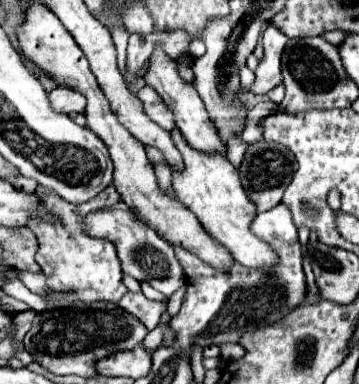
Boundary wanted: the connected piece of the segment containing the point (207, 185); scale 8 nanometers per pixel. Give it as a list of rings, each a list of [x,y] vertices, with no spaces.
[[[173,129],[173,137],[175,137],[175,145],[183,153],[183,161],[185,161],[183,171],[173,171],[175,197],[179,197],[179,201],[183,201],[187,205],[187,209],[191,209],[195,213],[195,217],[207,229],[207,233],[211,233],[211,237],[215,237],[219,243],[227,245],[227,249],[233,253],[235,261],[239,261],[243,267],[263,269],[263,267],[277,265],[279,255],[271,249],[271,245],[265,239],[253,235],[249,229],[251,221],[257,217],[257,211],[255,211],[255,203],[247,197],[247,193],[239,181],[237,169],[227,159],[207,157],[205,153],[195,153],[195,149],[191,149],[183,141],[183,135],[177,129]]]

